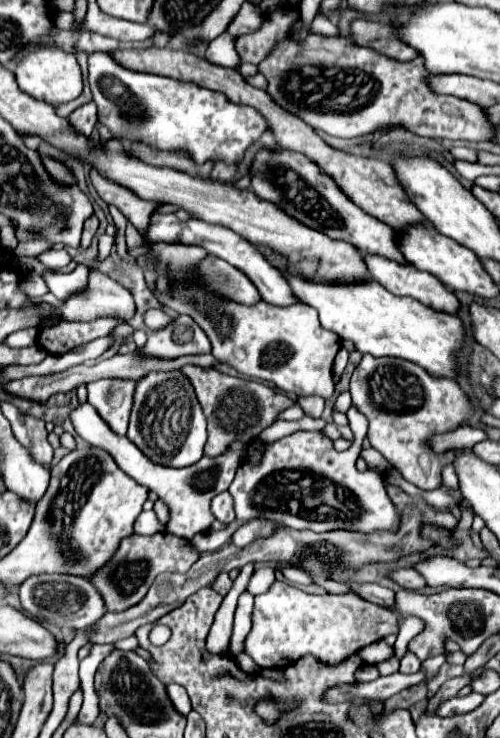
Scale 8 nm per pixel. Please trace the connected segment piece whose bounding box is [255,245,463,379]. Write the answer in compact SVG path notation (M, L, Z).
M255 245L257 251L287 279L293 295L317 309L319 321L325 329L339 335L341 341L351 341L355 351L369 353L373 357L399 357L413 361L427 369L435 377L455 377L455 355L463 343L463 323L445 311L435 311L415 299L395 297L383 285L375 281L355 281L355 283L323 283L309 281L303 275L293 275L287 271L287 259L279 253L267 249L265 245Z

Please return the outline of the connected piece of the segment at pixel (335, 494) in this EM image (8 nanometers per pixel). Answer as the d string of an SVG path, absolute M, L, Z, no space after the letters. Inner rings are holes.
M352 405L346 413L349 427L355 433L353 445L339 453L333 441L321 431L297 431L267 443L263 457L257 465L241 463L231 483L233 509L239 523L251 519L267 519L281 523L289 529L311 529L311 531L375 531L399 527L399 513L391 505L383 477L373 471L357 471L355 461L361 453L361 443L367 435L367 419Z

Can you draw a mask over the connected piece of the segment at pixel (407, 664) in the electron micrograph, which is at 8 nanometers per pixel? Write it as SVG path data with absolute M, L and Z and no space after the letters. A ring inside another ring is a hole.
M407 651L405 657L400 661L399 672L415 673L415 671L419 671L419 667L421 667L421 661L413 653Z

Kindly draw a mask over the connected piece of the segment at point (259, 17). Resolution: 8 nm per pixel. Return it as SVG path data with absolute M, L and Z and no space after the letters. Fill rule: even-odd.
M245 1L243 7L241 7L241 11L239 11L239 13L235 15L235 19L231 21L227 33L231 33L233 37L241 37L241 35L253 33L253 31L257 31L257 29L265 23L263 17L265 17L265 15L261 13L259 7L255 7L255 5L251 5L251 3Z

